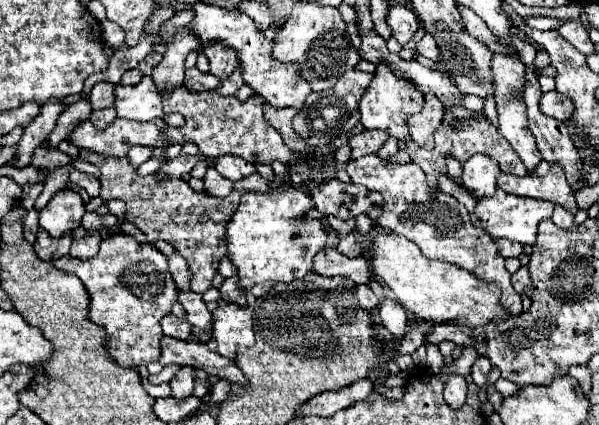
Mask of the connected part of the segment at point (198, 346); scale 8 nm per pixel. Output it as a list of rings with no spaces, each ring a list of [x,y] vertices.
[[[164,336],[160,342],[160,364],[194,366],[228,382],[240,382],[240,384],[248,382],[244,374],[240,374],[234,360],[212,352],[204,342],[198,340],[174,340]]]

